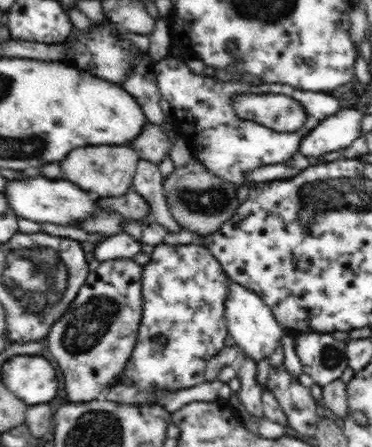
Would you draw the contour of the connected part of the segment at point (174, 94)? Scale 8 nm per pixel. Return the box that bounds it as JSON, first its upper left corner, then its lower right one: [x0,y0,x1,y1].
[154,56,340,185]

